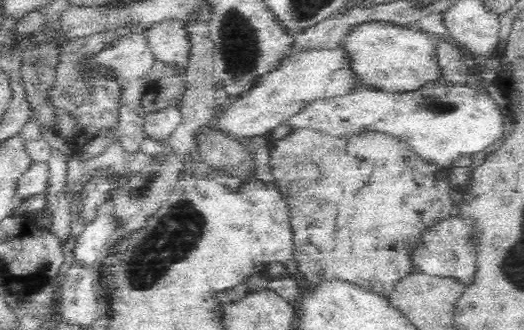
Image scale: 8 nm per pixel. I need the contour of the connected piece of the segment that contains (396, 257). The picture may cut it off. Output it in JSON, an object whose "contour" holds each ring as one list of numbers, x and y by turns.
{"contour":[[293,127,284,138,273,141,269,151,269,165,275,178,271,185,286,202,291,226,294,230,294,261,297,261,298,269,315,286,322,282,338,280,350,282,364,291,388,297,394,291,397,283,411,272,413,267,412,255,423,242,425,231,436,227,442,220,445,222,455,212,453,201,450,199,452,189,449,187,449,168,443,168,418,155,407,141,395,135,384,133,384,131,360,131,360,133,348,131,344,135,332,135,314,127]]}

